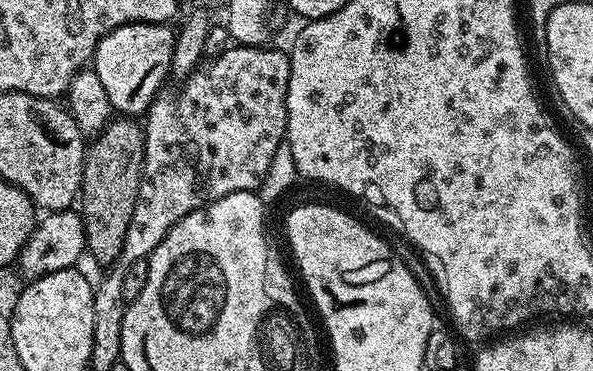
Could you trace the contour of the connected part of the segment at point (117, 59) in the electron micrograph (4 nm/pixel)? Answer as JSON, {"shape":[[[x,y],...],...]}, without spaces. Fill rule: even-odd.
{"shape":[[[128,23],[122,27],[116,27],[110,35],[102,37],[97,46],[95,70],[99,81],[103,81],[103,89],[107,89],[107,97],[118,116],[137,117],[133,115],[143,114],[152,105],[153,97],[164,79],[170,78],[175,40],[175,31],[171,28],[172,26],[163,23]]]}

